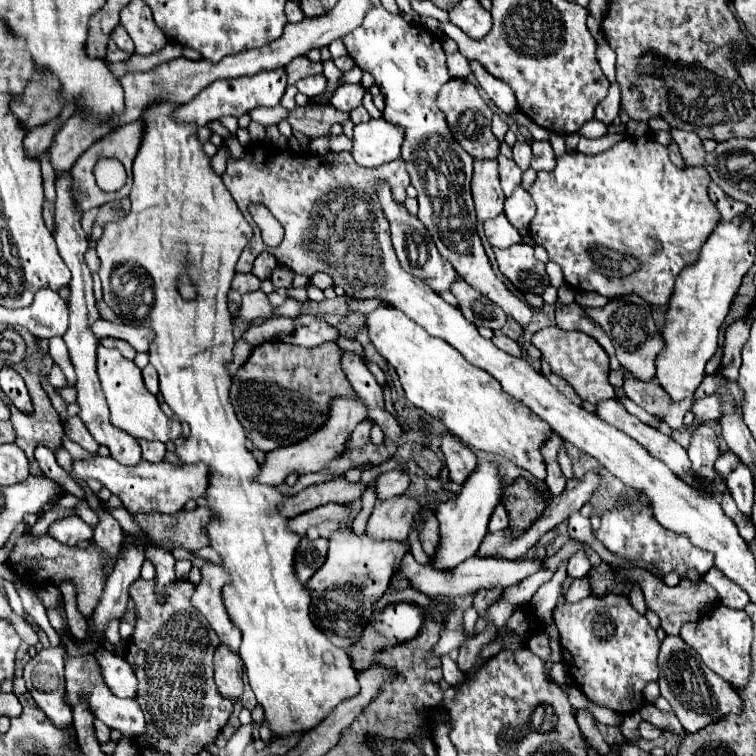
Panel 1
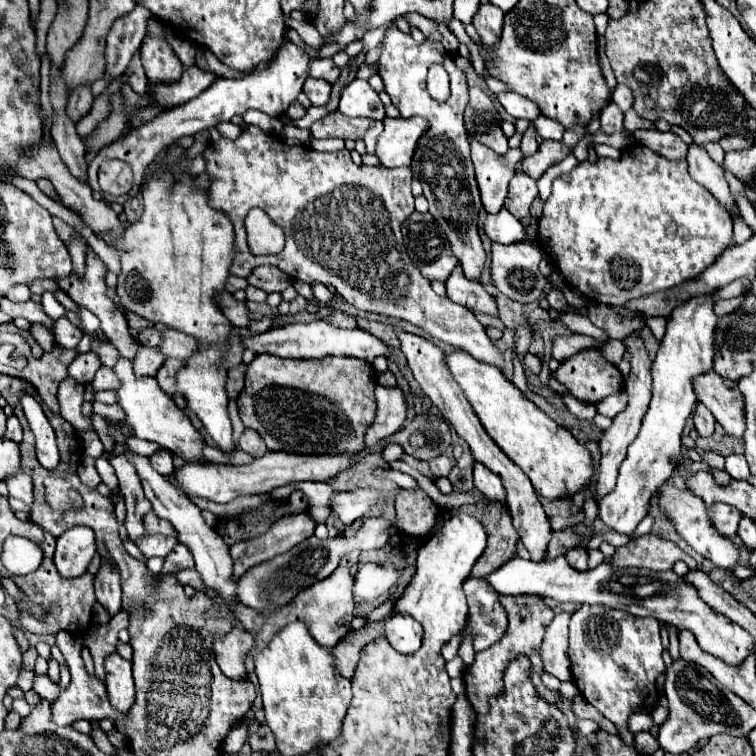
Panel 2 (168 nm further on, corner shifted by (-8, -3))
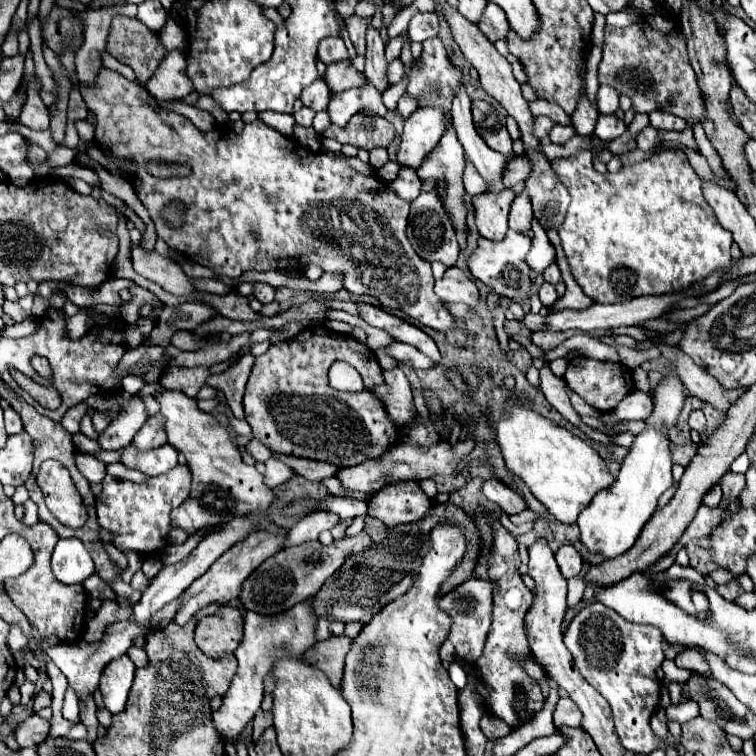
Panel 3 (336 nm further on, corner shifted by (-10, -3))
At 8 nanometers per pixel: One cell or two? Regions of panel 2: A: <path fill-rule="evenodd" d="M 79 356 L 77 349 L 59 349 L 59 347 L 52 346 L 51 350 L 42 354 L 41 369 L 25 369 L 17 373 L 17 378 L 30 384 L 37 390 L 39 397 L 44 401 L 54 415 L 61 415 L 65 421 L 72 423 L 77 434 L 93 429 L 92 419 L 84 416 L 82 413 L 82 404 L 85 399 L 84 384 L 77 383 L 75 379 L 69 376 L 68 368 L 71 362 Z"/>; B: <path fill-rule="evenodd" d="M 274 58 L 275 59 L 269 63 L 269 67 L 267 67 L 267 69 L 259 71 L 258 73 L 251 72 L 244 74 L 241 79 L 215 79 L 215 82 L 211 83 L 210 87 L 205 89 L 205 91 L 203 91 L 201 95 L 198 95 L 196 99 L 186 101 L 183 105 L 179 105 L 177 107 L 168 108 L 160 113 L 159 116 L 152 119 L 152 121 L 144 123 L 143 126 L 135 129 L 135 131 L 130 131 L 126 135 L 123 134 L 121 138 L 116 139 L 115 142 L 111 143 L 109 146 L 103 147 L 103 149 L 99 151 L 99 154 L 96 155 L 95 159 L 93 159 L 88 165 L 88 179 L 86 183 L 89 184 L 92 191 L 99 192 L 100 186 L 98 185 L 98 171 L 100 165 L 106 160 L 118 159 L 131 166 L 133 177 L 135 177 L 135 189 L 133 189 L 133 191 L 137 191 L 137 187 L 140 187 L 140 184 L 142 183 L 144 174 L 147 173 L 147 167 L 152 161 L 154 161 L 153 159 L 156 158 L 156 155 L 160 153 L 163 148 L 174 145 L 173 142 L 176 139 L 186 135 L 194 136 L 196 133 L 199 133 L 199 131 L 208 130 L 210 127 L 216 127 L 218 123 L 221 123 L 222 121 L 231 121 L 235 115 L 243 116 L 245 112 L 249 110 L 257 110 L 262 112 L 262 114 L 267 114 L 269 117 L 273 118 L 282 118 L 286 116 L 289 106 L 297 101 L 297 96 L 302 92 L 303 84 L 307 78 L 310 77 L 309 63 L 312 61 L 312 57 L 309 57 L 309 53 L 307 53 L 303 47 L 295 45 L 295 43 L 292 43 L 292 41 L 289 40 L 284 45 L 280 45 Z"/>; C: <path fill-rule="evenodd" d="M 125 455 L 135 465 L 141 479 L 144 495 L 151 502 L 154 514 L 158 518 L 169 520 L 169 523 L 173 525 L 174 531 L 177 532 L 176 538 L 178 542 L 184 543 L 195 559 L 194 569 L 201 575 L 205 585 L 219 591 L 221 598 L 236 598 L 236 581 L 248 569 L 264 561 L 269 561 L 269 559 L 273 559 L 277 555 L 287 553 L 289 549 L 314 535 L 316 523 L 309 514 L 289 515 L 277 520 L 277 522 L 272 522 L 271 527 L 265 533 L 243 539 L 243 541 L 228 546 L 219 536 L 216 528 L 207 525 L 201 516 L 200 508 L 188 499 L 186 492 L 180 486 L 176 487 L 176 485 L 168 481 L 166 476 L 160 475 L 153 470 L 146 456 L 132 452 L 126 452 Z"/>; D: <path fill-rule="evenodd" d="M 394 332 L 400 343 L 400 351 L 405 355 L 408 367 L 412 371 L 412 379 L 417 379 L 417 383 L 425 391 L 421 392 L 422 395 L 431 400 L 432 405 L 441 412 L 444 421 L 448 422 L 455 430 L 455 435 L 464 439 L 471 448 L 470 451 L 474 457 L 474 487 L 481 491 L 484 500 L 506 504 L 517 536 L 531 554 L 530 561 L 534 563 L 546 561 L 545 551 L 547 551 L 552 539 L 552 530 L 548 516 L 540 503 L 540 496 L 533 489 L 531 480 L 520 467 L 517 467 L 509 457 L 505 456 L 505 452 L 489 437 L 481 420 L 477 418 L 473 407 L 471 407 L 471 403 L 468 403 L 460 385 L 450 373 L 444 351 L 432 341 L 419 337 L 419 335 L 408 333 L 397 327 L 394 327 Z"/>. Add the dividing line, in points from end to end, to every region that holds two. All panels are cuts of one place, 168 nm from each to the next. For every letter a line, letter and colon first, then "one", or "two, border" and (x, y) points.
A: two, border (70, 376), (58, 385), (57, 400), (60, 414)
B: one
C: two, border (229, 546), (228, 552), (232, 560), (230, 577), (235, 581)
D: two, border (474, 462), (476, 461), (486, 466), (500, 479), (504, 488), (506, 503)

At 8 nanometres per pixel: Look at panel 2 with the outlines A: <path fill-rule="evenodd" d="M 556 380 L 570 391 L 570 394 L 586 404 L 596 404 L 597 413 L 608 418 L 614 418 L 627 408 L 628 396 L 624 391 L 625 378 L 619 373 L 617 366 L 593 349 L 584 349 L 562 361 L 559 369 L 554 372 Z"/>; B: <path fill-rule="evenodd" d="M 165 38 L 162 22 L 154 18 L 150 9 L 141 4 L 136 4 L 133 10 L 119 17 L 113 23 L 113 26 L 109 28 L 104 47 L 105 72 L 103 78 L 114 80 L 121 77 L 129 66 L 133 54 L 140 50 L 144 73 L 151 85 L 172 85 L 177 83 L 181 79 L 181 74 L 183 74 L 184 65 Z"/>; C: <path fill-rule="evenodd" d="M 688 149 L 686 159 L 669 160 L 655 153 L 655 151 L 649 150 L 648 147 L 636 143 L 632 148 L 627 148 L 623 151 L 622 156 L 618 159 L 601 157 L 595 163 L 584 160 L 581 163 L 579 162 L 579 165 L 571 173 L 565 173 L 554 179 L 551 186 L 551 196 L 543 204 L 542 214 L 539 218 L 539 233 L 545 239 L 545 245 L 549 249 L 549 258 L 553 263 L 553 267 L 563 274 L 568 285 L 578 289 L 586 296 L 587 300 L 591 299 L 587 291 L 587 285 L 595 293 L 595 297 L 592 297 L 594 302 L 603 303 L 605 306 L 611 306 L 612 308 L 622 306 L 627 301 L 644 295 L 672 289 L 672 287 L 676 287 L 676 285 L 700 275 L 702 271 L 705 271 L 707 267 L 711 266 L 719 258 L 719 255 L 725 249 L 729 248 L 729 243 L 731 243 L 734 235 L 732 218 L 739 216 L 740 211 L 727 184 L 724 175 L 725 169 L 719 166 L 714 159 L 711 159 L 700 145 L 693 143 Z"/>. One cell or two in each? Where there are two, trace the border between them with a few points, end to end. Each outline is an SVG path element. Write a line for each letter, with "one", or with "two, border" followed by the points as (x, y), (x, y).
A: two, border (623, 390), (605, 396), (596, 404)
B: two, border (153, 18), (146, 26), (146, 32), (140, 49)
C: two, border (686, 159), (687, 172), (733, 216)

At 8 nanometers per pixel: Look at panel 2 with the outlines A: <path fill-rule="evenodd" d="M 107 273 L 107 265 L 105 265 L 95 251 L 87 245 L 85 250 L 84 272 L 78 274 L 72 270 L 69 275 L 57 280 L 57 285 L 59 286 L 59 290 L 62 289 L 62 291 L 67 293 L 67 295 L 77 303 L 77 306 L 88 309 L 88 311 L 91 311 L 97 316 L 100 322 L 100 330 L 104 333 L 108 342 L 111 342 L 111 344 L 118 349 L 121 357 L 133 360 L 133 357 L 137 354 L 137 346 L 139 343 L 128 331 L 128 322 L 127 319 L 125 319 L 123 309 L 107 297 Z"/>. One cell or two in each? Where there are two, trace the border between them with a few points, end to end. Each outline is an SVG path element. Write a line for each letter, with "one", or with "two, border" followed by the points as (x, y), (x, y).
A: one

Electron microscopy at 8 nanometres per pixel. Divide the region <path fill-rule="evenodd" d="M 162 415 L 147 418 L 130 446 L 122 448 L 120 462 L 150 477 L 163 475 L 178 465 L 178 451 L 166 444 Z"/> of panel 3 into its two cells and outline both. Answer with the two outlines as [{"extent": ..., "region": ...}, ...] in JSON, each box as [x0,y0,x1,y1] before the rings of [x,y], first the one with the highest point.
[{"extent":[130,412,166,452],"region":[[[159,412],[153,417],[147,418],[143,426],[133,436],[130,446],[134,447],[136,451],[145,452],[166,444],[166,435],[162,427],[163,421]]]},{"extent":[120,444,178,477],"region":[[[163,444],[145,452],[136,451],[134,447],[122,448],[120,462],[125,467],[140,471],[150,477],[163,475],[178,465],[178,451],[169,444]]]}]

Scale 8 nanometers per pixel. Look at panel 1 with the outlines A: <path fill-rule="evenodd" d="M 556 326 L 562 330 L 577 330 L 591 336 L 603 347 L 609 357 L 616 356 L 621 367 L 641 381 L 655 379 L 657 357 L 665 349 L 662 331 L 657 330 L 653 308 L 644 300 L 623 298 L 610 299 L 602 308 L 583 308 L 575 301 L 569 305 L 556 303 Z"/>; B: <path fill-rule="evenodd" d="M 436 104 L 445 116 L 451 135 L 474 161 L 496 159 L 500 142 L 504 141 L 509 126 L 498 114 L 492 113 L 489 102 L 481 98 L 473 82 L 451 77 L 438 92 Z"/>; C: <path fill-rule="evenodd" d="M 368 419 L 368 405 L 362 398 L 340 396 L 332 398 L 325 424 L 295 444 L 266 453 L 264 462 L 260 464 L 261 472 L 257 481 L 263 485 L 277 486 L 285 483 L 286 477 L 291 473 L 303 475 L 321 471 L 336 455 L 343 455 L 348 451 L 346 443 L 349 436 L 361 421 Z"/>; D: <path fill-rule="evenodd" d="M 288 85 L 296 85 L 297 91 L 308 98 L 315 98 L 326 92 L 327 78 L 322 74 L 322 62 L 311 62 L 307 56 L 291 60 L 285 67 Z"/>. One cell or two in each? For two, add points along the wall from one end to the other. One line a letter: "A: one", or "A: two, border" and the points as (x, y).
A: two, border (584, 308), (585, 312), (600, 327), (611, 342), (616, 355)
B: two, border (493, 114), (491, 116), (491, 131), (500, 141)
C: one
D: two, border (321, 74), (307, 75), (301, 78), (296, 85)

